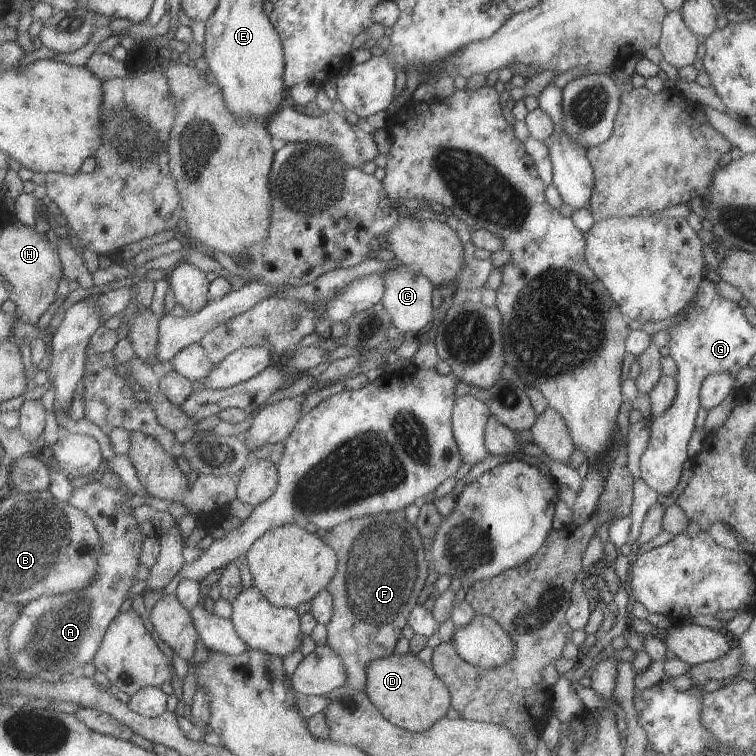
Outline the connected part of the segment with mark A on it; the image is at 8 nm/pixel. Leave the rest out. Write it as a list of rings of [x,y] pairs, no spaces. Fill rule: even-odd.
[[[100,481],[83,485],[75,488],[70,498],[70,504],[78,510],[82,510],[92,518],[98,532],[100,540],[102,540],[102,552],[98,556],[98,574],[96,580],[92,580],[90,586],[78,590],[78,592],[68,592],[46,596],[42,594],[30,602],[20,604],[18,606],[18,618],[8,634],[8,650],[14,662],[17,674],[26,674],[28,678],[38,678],[40,682],[55,683],[60,682],[64,676],[74,678],[81,674],[81,670],[85,664],[94,662],[96,652],[100,648],[100,644],[106,636],[106,631],[110,622],[120,613],[120,607],[128,599],[130,588],[133,582],[138,581],[137,572],[142,566],[140,562],[140,554],[142,554],[142,542],[144,542],[144,534],[140,530],[140,524],[134,516],[134,506],[126,504],[122,508],[119,505],[125,503],[125,500],[132,500],[134,492],[130,492],[124,484],[119,490],[107,488]]]

